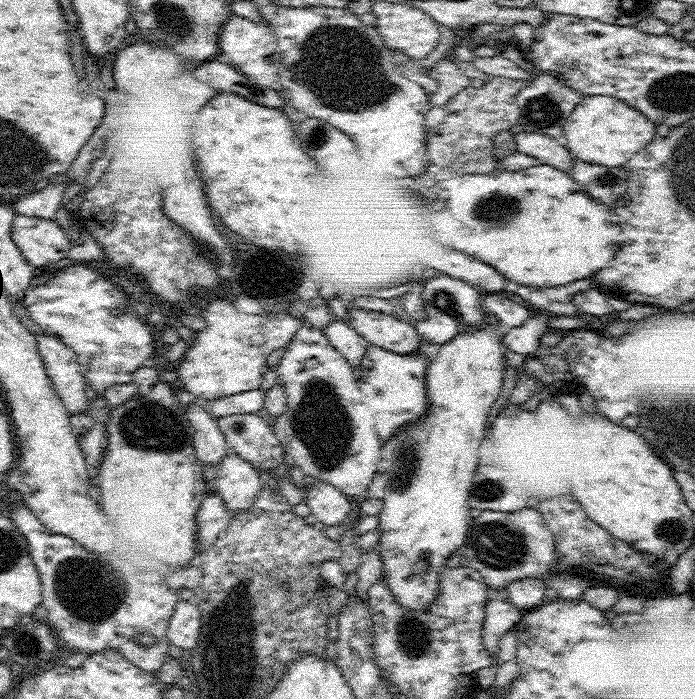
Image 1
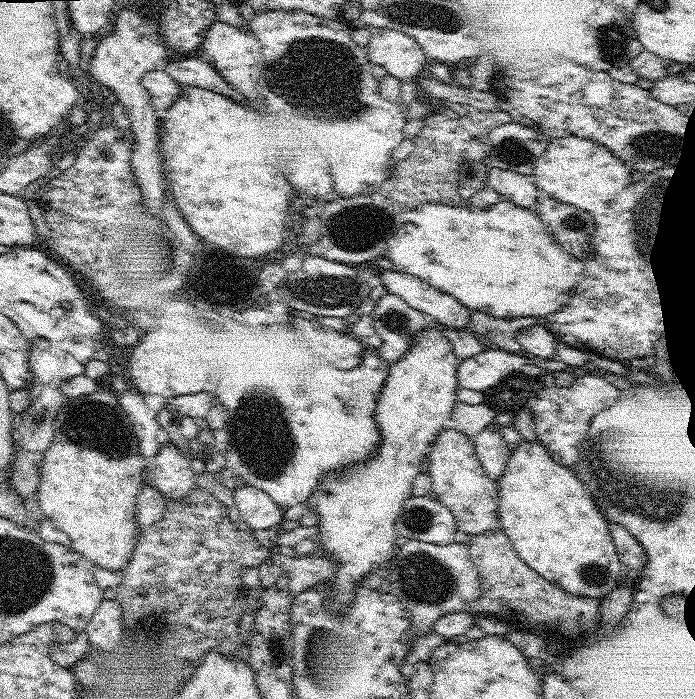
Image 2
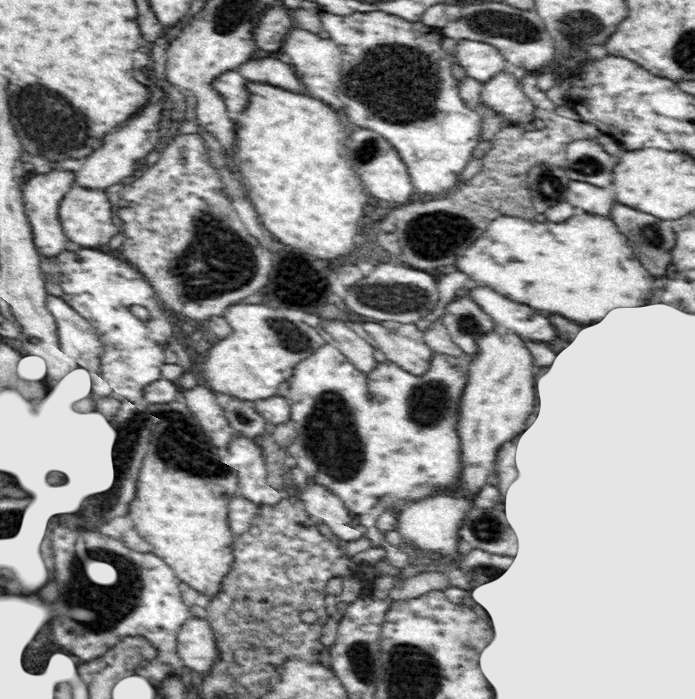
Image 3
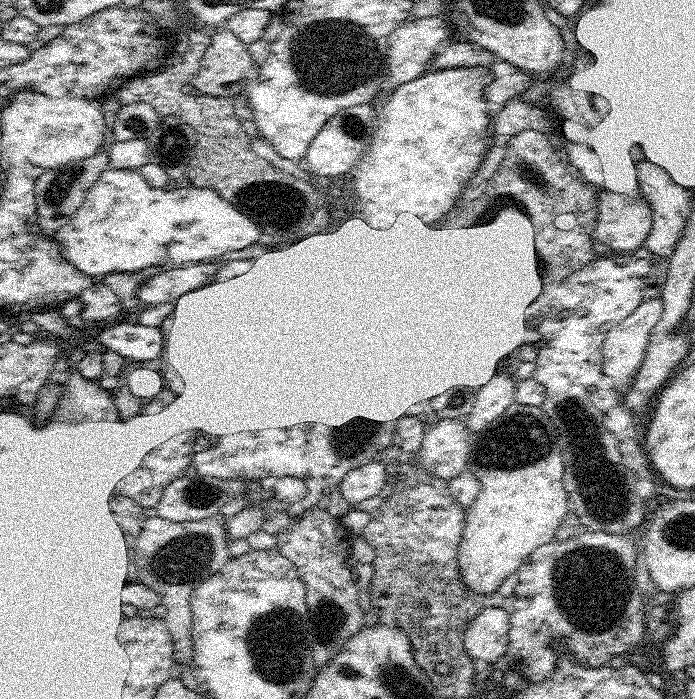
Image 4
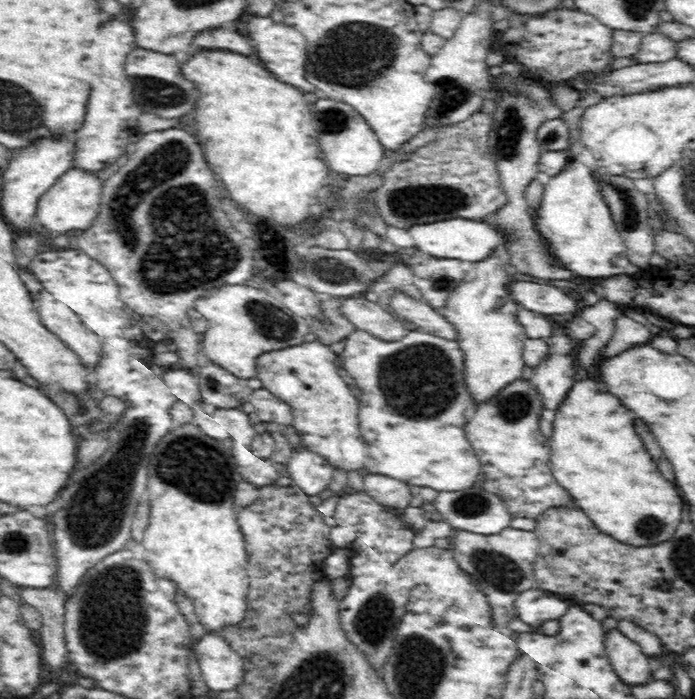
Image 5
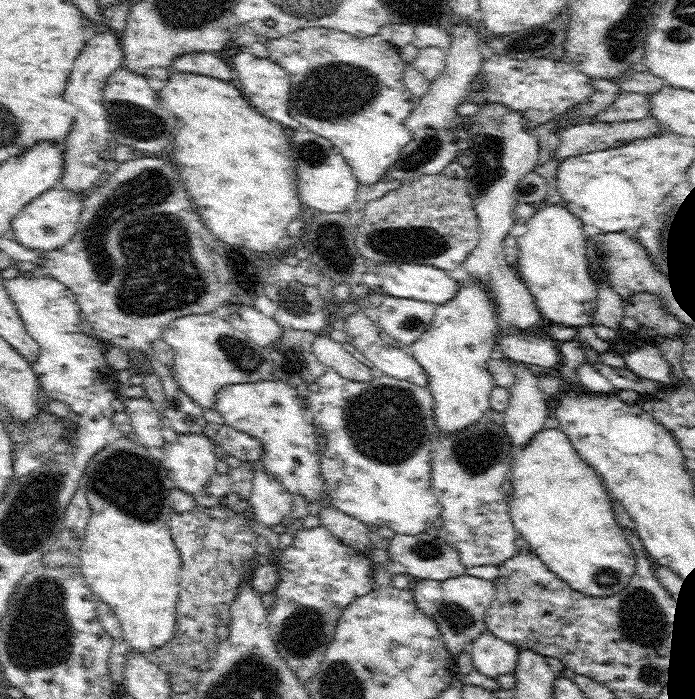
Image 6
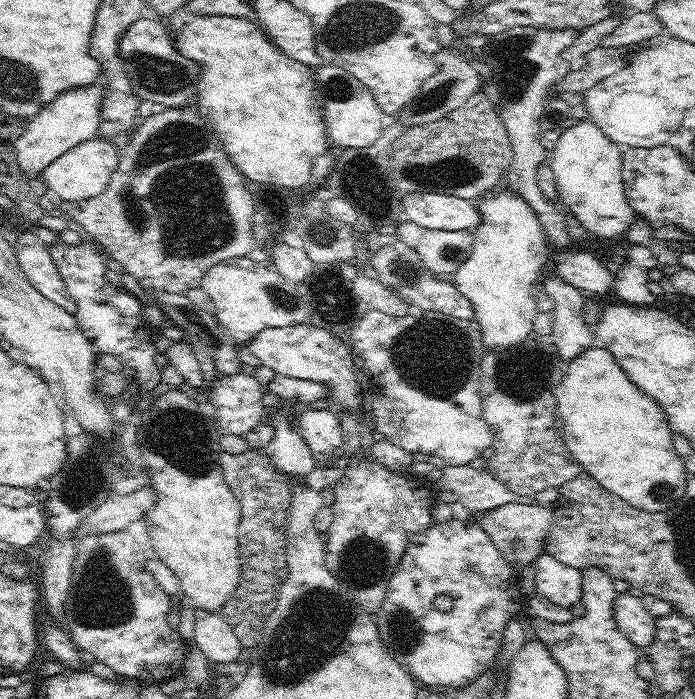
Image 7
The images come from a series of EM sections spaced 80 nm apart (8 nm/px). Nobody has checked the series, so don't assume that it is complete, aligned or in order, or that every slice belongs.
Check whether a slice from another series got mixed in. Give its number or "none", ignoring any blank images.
none

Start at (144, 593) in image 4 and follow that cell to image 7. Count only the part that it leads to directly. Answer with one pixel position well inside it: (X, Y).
(561, 584)

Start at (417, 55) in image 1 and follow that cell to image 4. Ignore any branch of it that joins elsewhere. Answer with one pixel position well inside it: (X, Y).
(247, 25)

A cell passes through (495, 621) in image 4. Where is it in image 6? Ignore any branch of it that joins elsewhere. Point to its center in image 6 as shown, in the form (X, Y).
(147, 683)

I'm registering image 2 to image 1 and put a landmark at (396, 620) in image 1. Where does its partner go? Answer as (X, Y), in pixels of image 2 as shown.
(312, 640)

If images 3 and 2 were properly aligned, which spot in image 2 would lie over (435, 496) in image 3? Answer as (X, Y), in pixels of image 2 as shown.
(366, 486)

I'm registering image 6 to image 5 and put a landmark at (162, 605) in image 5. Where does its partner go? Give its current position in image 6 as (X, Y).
(87, 615)

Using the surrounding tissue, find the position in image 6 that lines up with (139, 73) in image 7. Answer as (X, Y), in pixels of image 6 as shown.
(116, 119)

